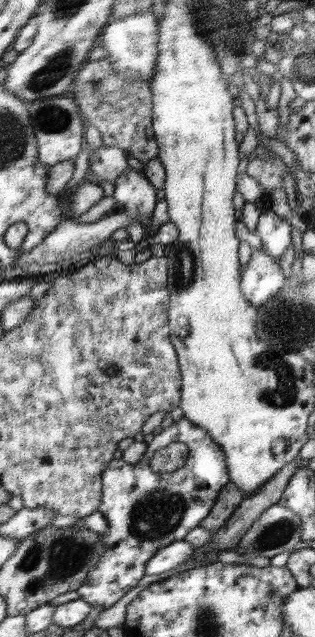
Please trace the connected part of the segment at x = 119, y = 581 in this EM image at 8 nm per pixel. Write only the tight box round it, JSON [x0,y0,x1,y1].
[73,416,230,608]

